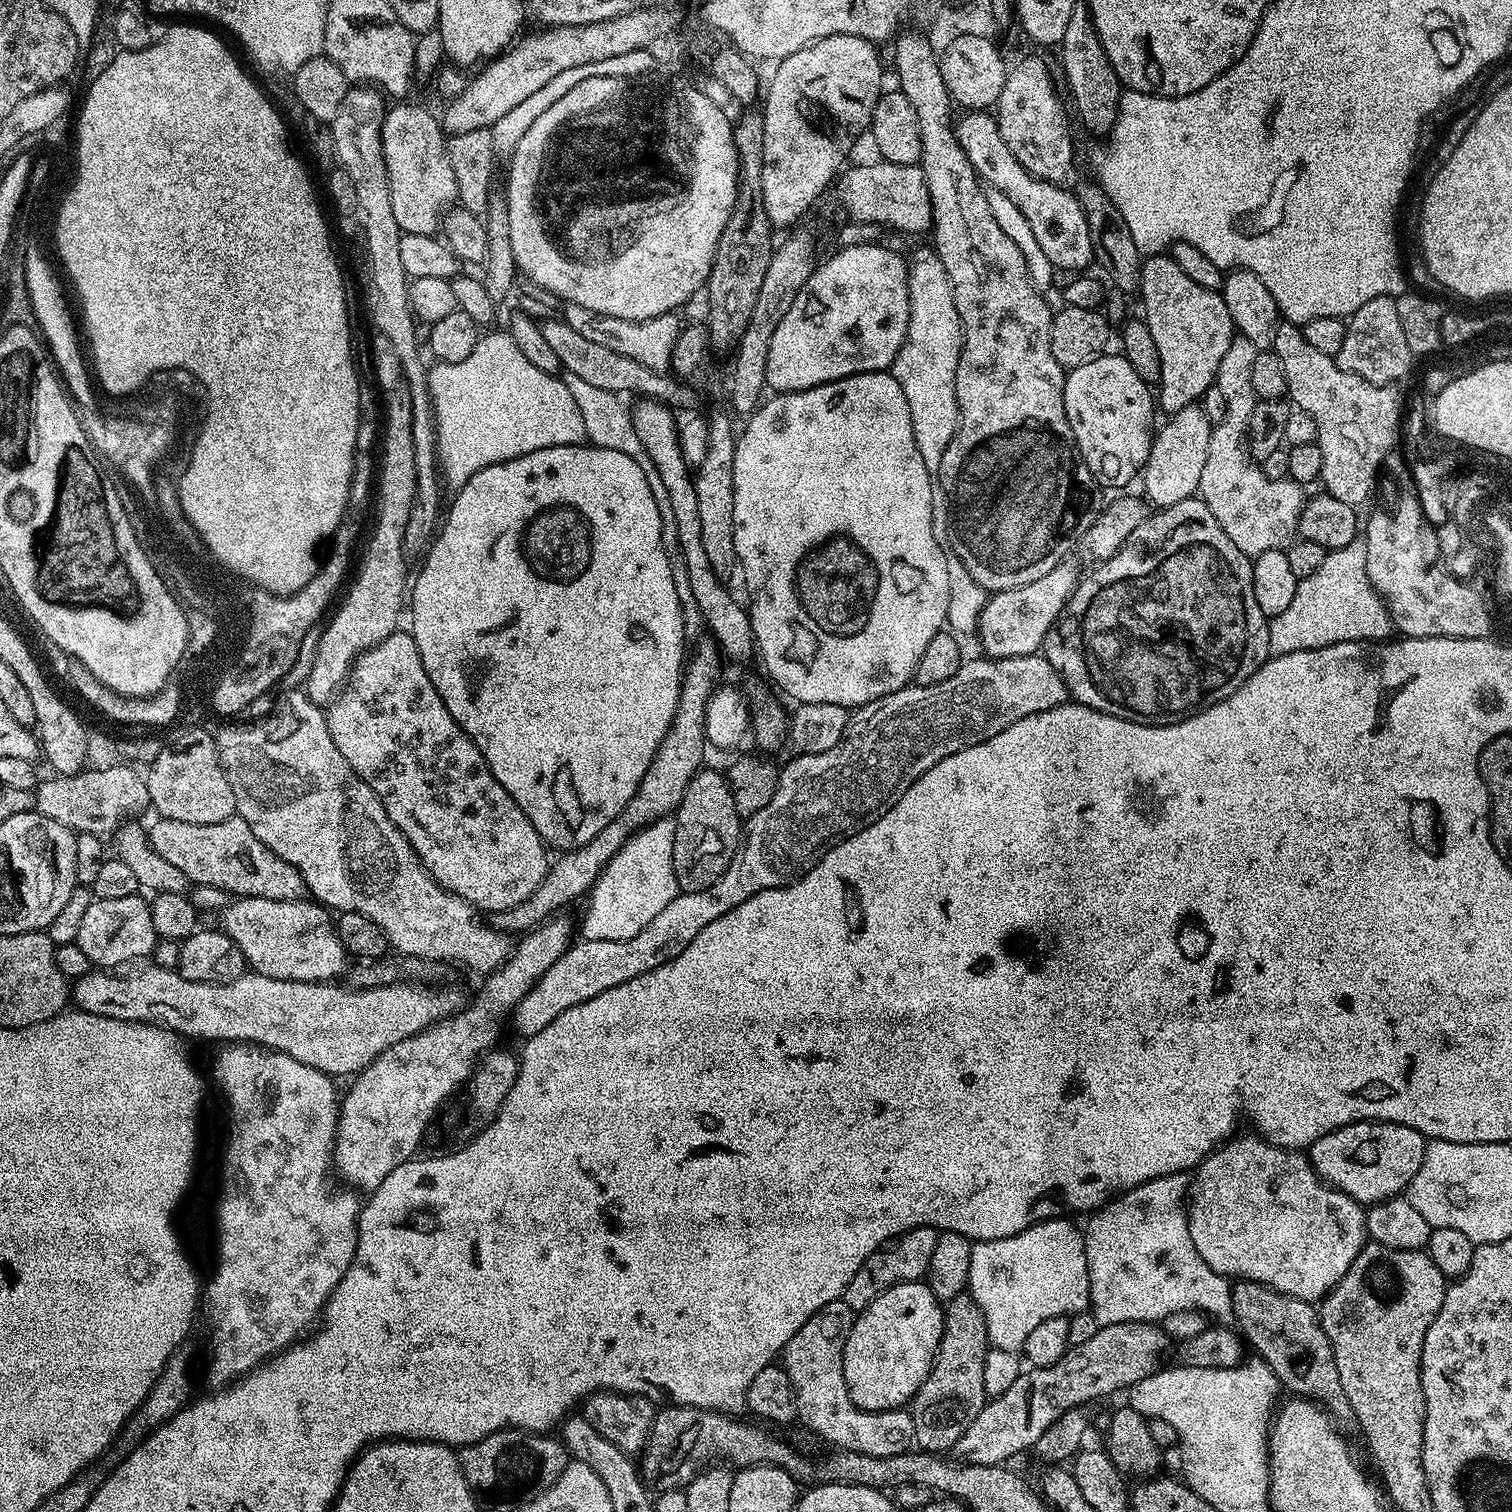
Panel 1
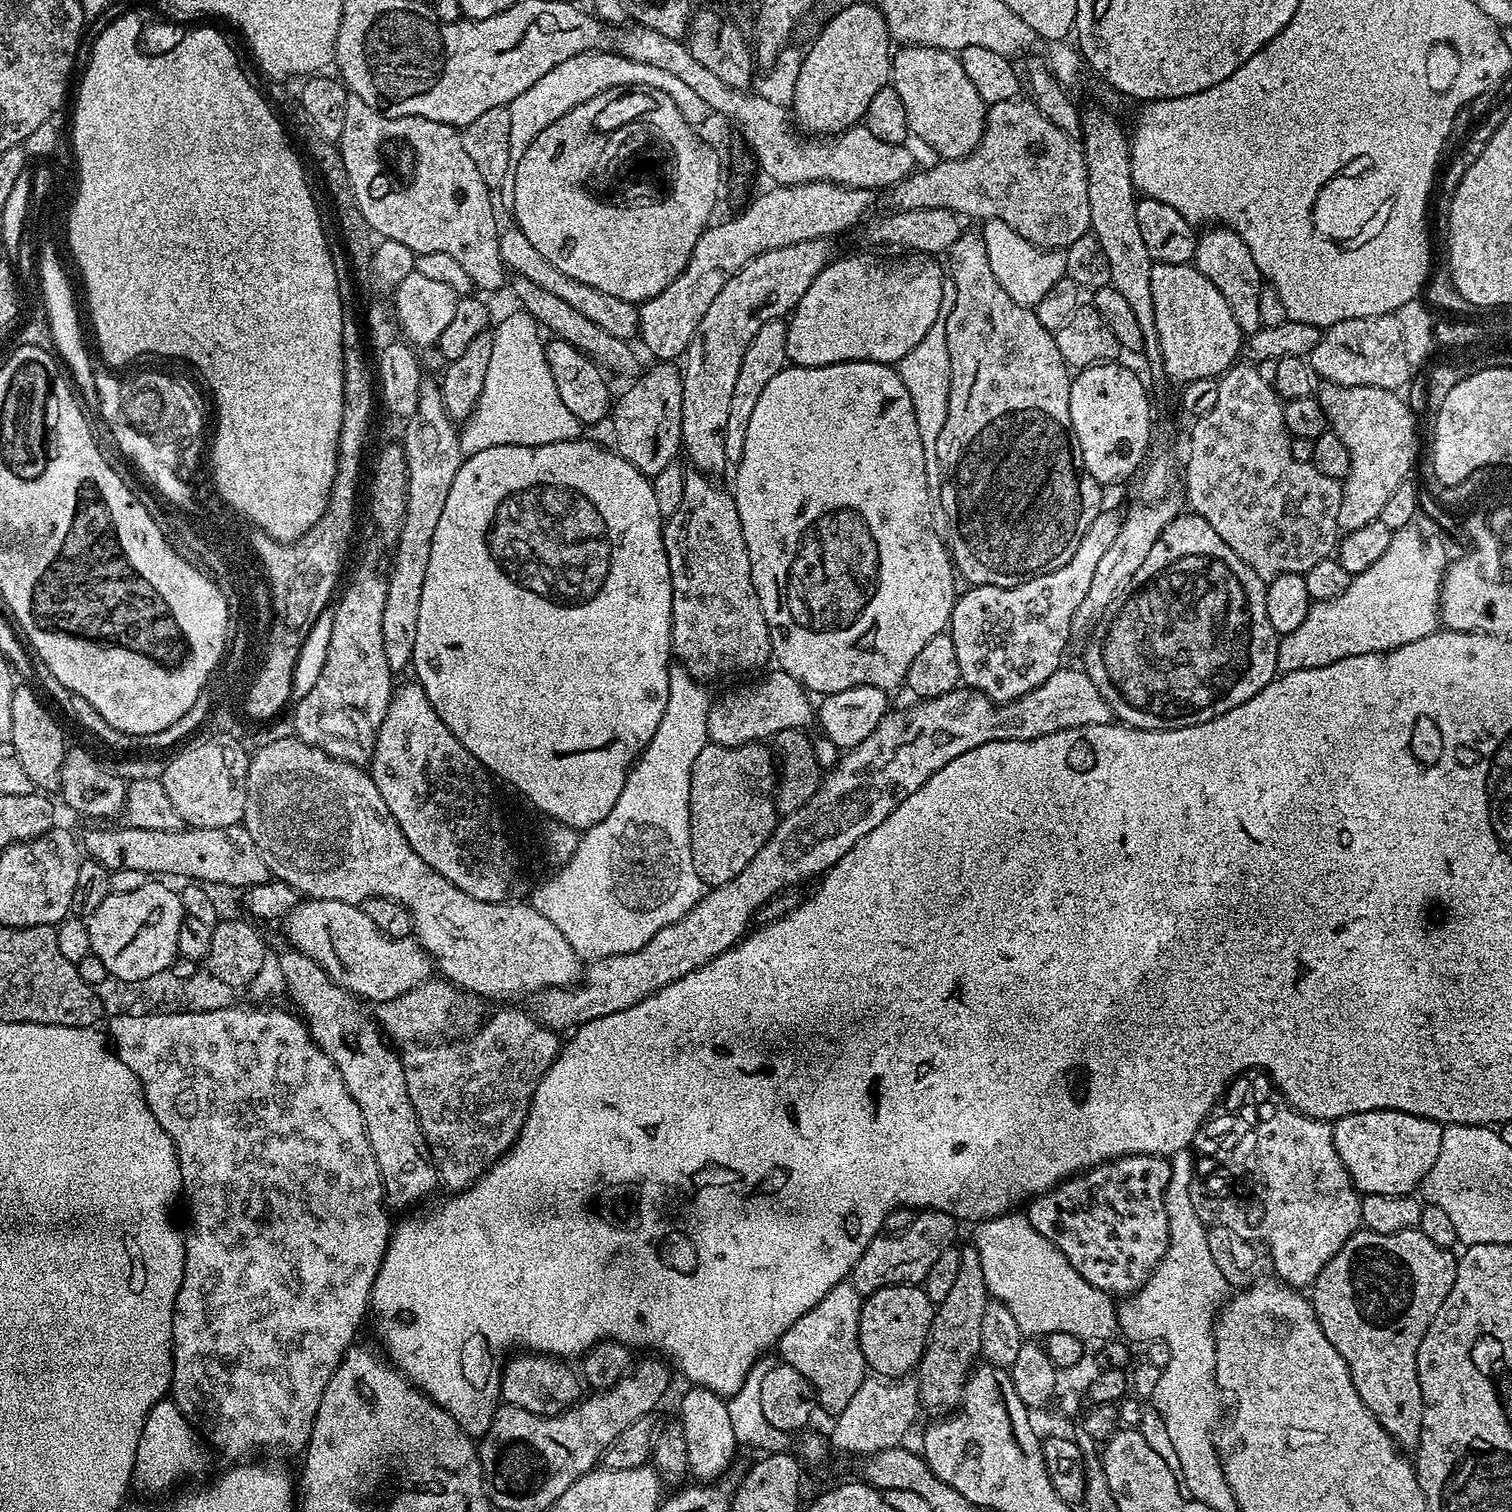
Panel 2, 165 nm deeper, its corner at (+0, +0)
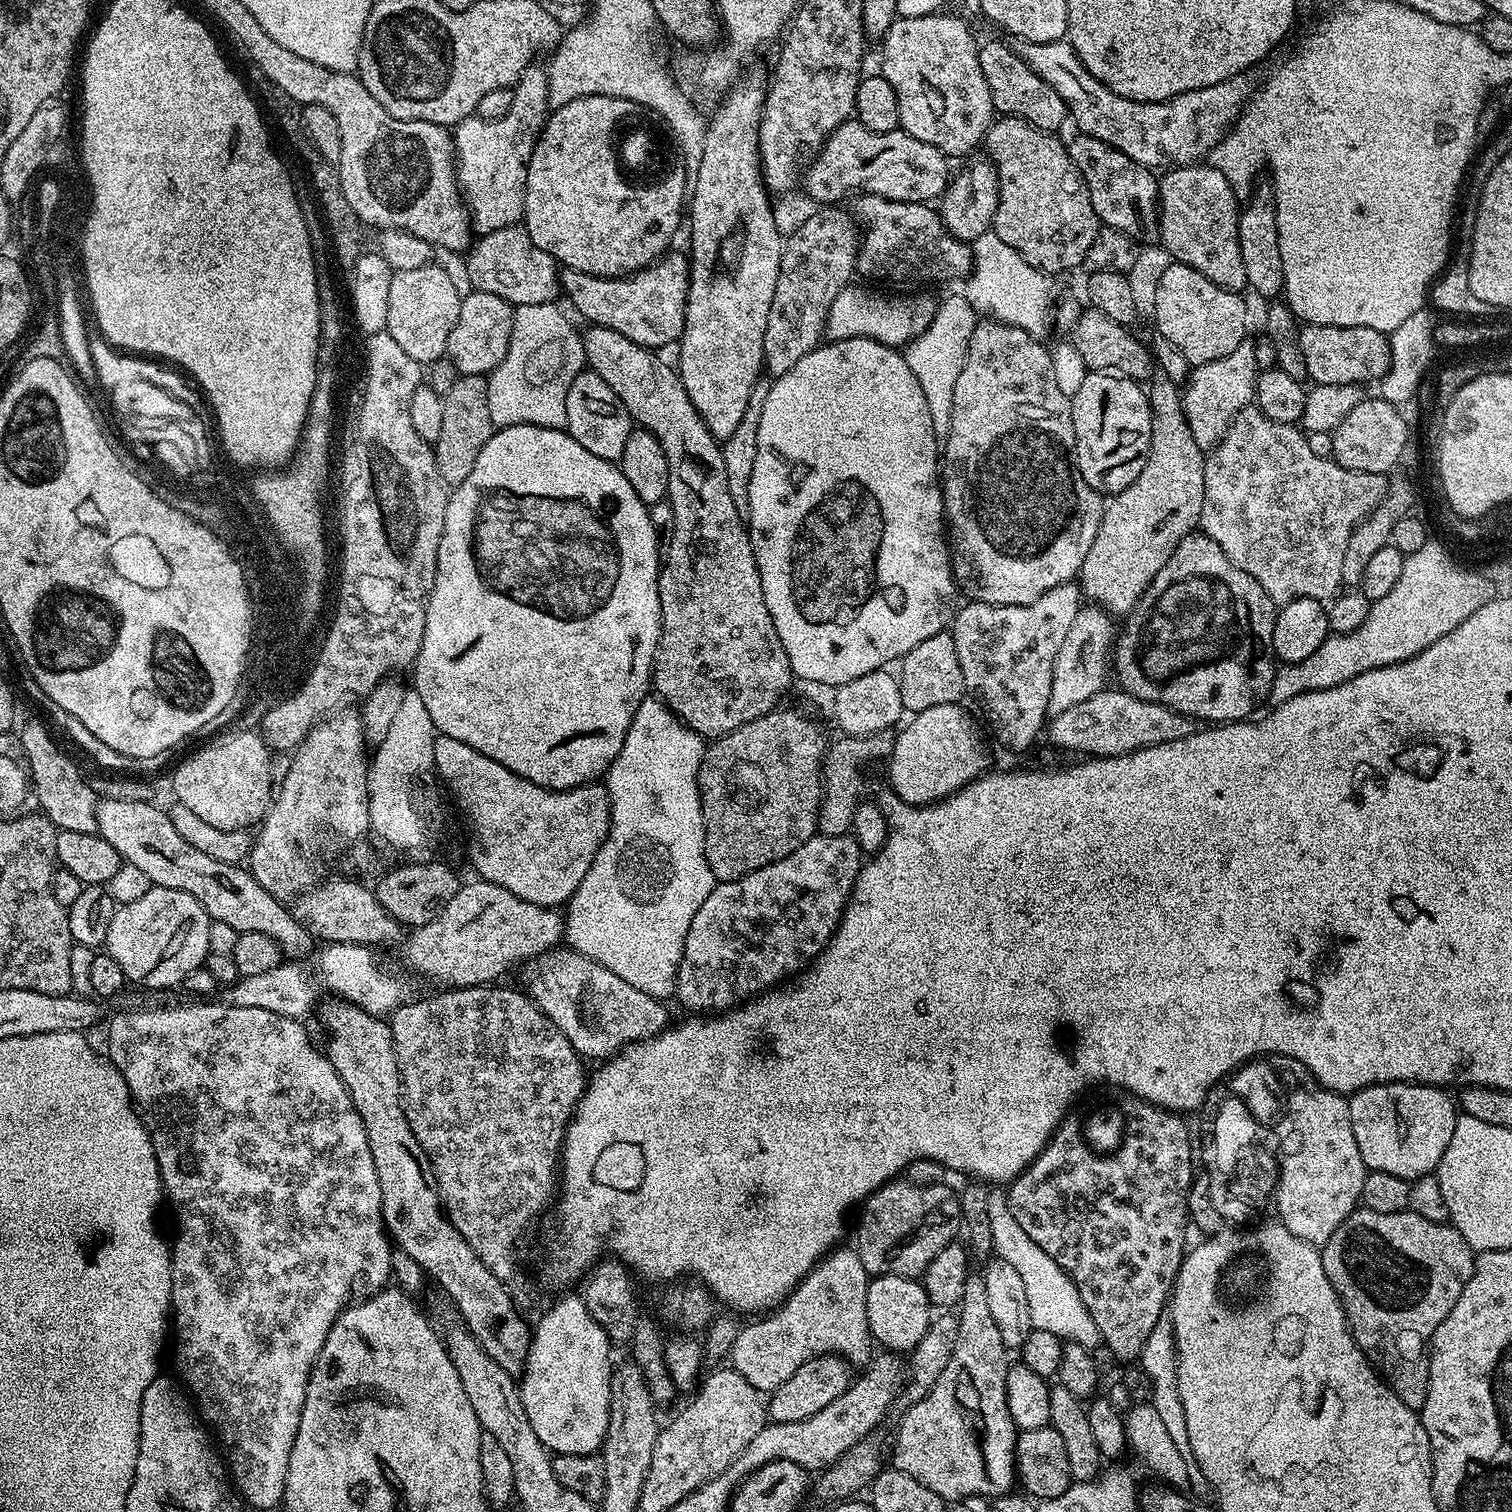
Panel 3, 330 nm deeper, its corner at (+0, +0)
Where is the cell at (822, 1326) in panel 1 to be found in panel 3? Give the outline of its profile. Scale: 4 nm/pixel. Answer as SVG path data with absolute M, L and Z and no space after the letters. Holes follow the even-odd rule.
M840 1246L829 1252L796 1285L795 1290L789 1294L783 1304L769 1311L763 1318L753 1319L756 1320L753 1324L743 1325L740 1328L738 1338L732 1343L730 1364L761 1394L770 1394L778 1386L782 1386L782 1382L786 1382L786 1378L790 1378L790 1374L794 1374L798 1366L819 1356L841 1356L852 1366L855 1364L864 1366L871 1361L874 1355L874 1341L866 1318L866 1294L870 1277L866 1266L862 1266L862 1258L857 1254L855 1247L844 1247Z

